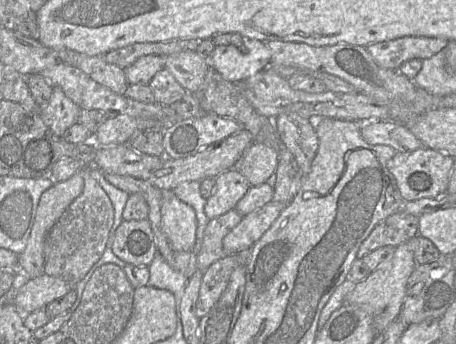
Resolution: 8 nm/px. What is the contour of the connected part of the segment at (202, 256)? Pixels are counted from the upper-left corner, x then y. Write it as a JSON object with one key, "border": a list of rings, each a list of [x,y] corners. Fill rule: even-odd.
{"border":[[[232,209],[209,221],[196,255],[198,270],[204,272],[214,262],[227,256],[223,250],[223,239],[242,218],[236,209]]]}

